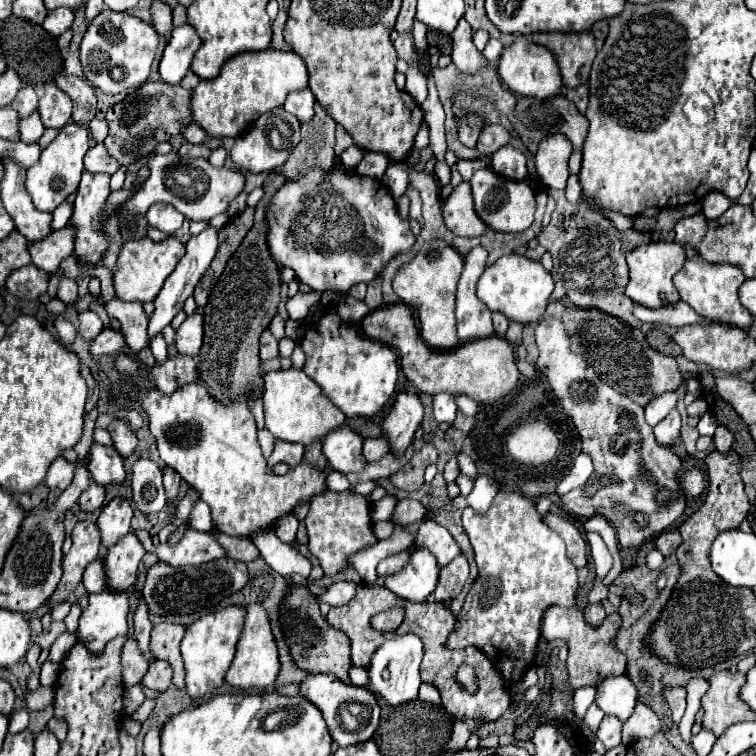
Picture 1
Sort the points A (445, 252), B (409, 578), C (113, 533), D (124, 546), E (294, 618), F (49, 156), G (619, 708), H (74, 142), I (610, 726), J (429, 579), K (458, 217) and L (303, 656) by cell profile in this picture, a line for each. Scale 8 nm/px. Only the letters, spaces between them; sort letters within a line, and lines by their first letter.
A
B J
C
D
E L
F H
G
I
K

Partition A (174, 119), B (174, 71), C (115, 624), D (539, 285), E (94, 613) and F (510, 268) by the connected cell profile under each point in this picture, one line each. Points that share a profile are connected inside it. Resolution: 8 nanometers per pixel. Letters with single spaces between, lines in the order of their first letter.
A
B
C E
D F

